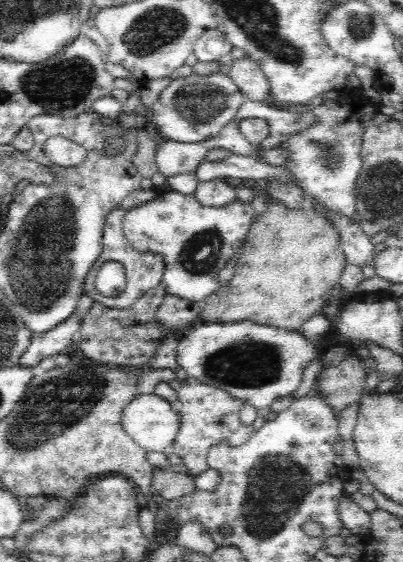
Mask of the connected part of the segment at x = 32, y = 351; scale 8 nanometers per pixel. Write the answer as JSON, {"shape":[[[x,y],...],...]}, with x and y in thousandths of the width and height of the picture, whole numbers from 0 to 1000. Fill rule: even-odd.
{"shape":[[[201,525],[184,557],[171,566],[144,573],[144,580],[134,580],[129,587],[99,591],[77,601],[77,610],[50,635],[47,648],[87,653],[107,637],[132,635],[176,619],[174,612],[184,594],[201,591],[203,571],[218,562],[233,539],[218,525]]]}

